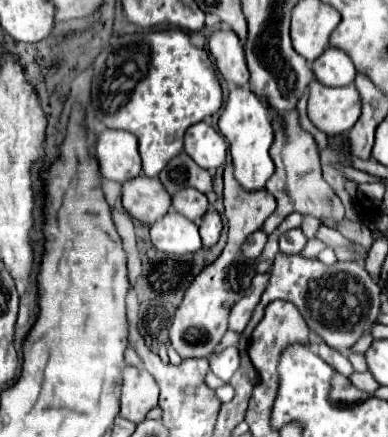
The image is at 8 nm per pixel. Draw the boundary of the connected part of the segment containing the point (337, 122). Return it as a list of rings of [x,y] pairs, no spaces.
[[[313,80],[309,84],[309,118],[325,134],[345,134],[361,116],[361,98],[355,84],[331,88]]]

